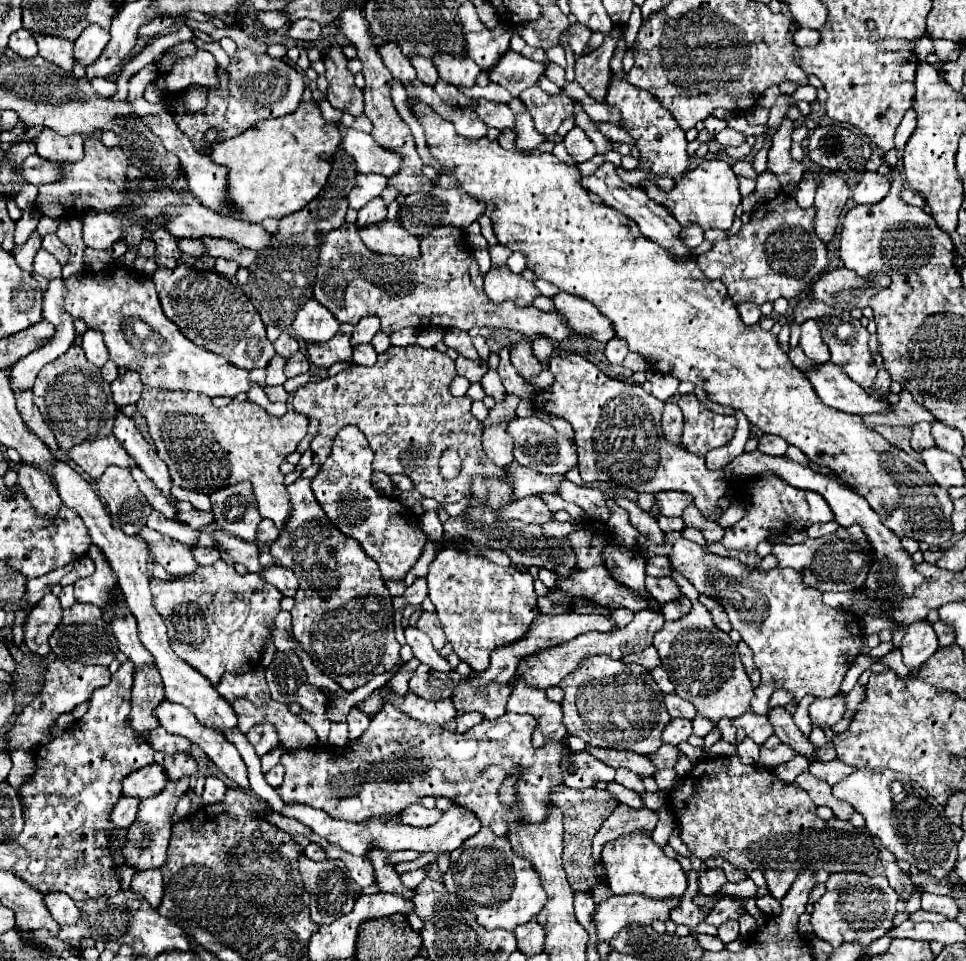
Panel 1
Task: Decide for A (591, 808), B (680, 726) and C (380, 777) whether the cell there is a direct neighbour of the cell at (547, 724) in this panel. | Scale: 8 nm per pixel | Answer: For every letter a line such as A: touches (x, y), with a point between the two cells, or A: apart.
A: apart
B: apart
C: touches (534, 729)

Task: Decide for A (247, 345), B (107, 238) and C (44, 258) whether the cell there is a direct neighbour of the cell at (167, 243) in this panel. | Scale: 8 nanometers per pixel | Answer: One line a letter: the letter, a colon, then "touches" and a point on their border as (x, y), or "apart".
A: touches (169, 267)
B: apart
C: apart

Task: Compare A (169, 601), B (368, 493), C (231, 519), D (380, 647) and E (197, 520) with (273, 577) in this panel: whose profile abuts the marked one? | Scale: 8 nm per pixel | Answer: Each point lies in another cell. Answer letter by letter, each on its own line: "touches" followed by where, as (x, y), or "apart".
A: touches (271, 584)
B: apart
C: apart
D: touches (294, 572)
E: apart

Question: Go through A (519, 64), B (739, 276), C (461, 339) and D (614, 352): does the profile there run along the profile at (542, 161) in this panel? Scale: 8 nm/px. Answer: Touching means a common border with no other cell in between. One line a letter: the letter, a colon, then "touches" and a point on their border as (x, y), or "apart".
A: apart
B: touches (716, 280)
C: apart
D: touches (624, 340)

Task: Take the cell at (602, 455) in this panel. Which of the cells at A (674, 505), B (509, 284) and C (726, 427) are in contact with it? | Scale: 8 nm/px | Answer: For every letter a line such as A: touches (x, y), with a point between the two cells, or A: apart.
A: touches (678, 492)
B: apart
C: touches (691, 451)

